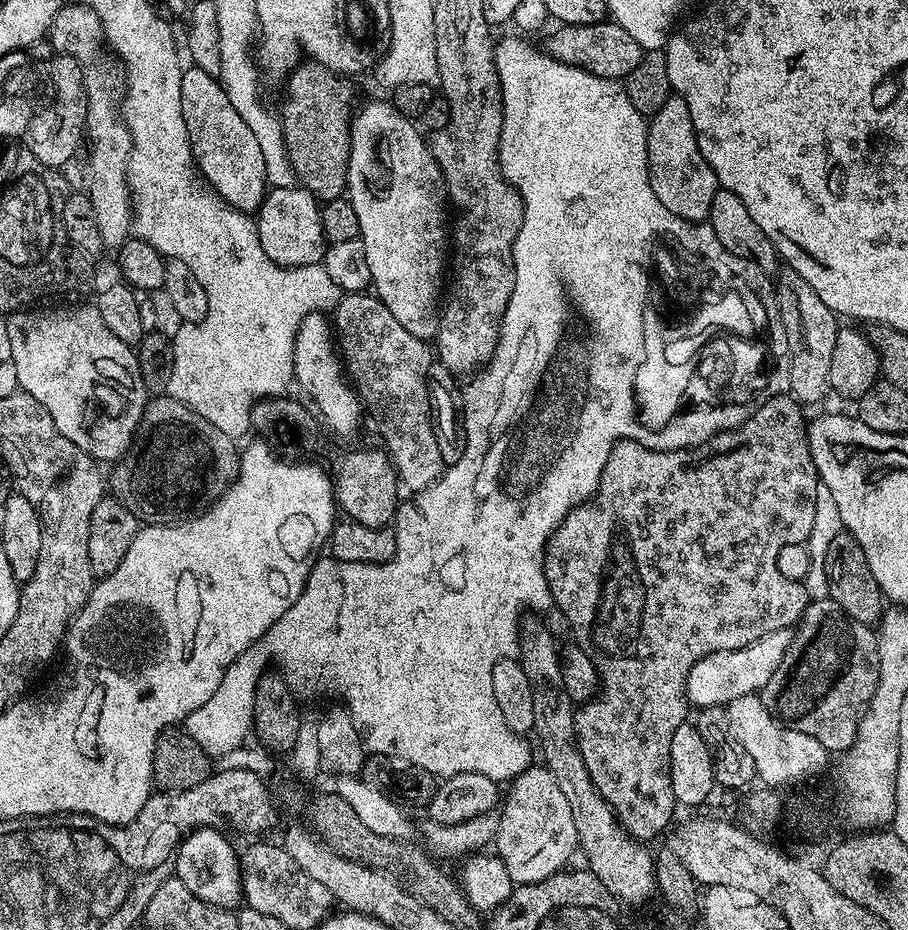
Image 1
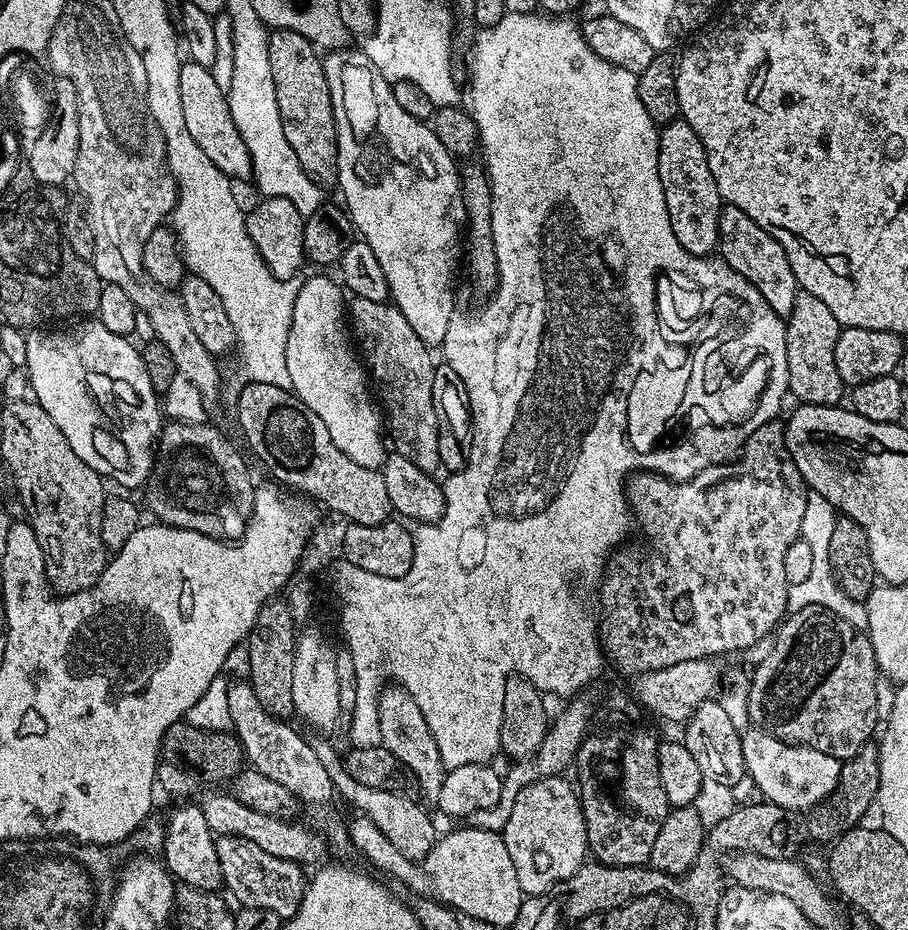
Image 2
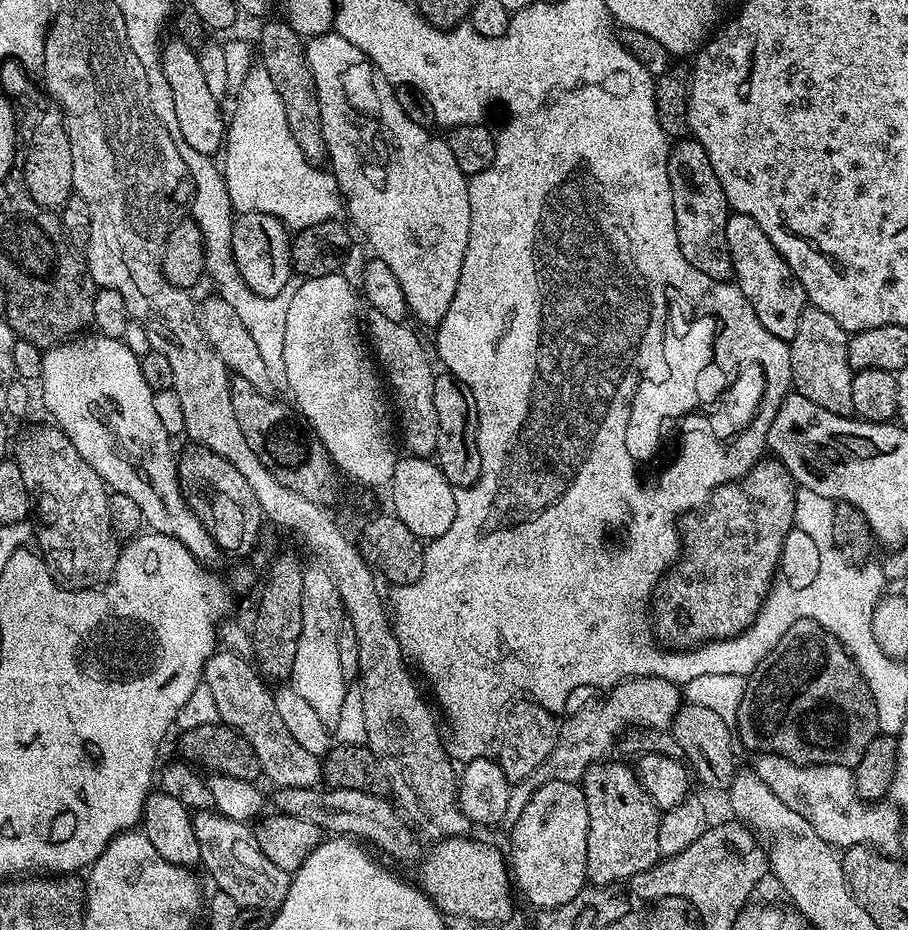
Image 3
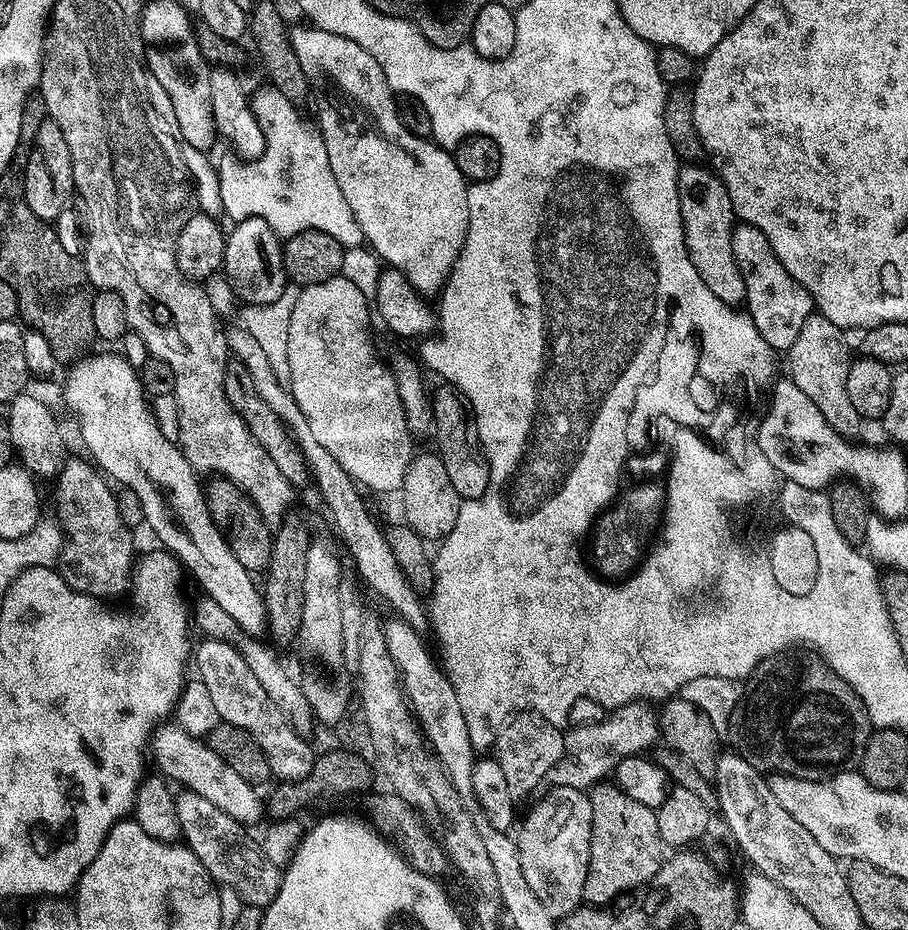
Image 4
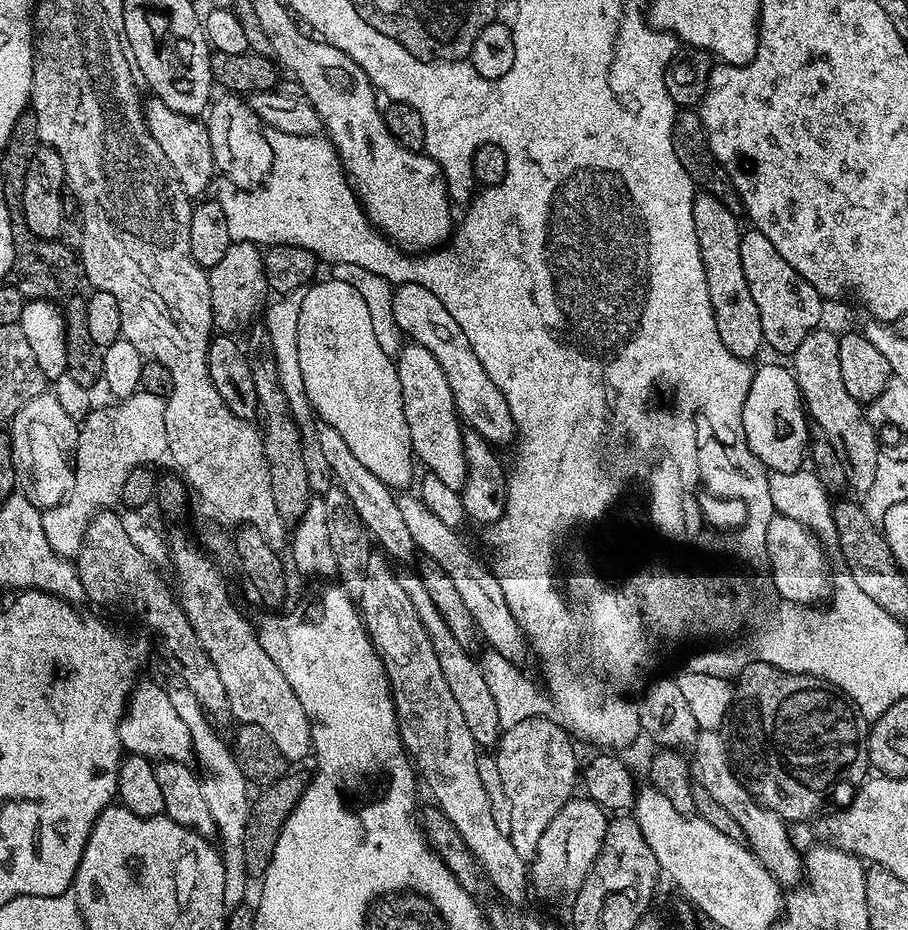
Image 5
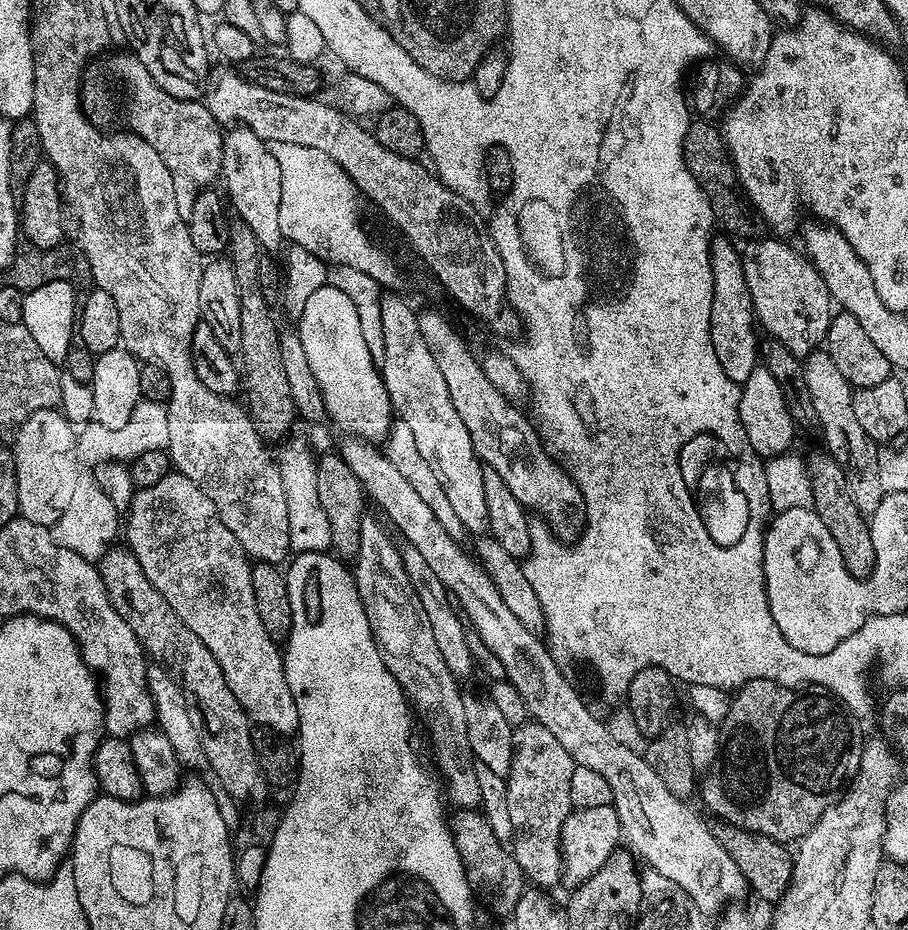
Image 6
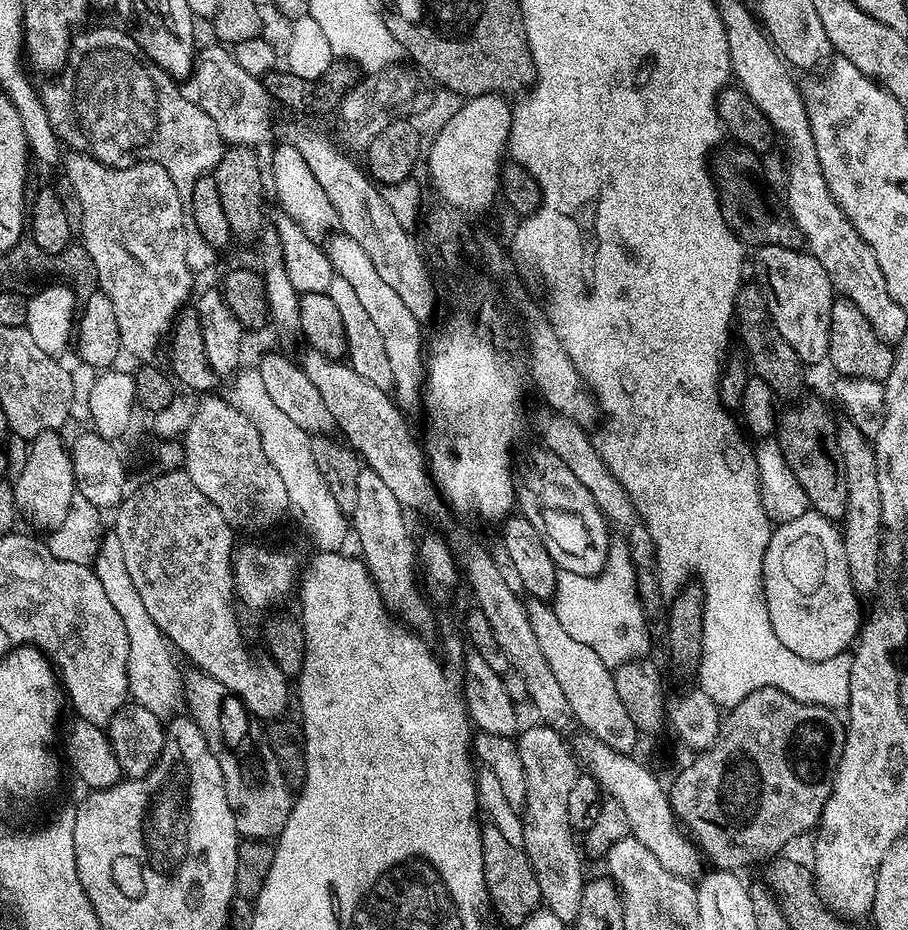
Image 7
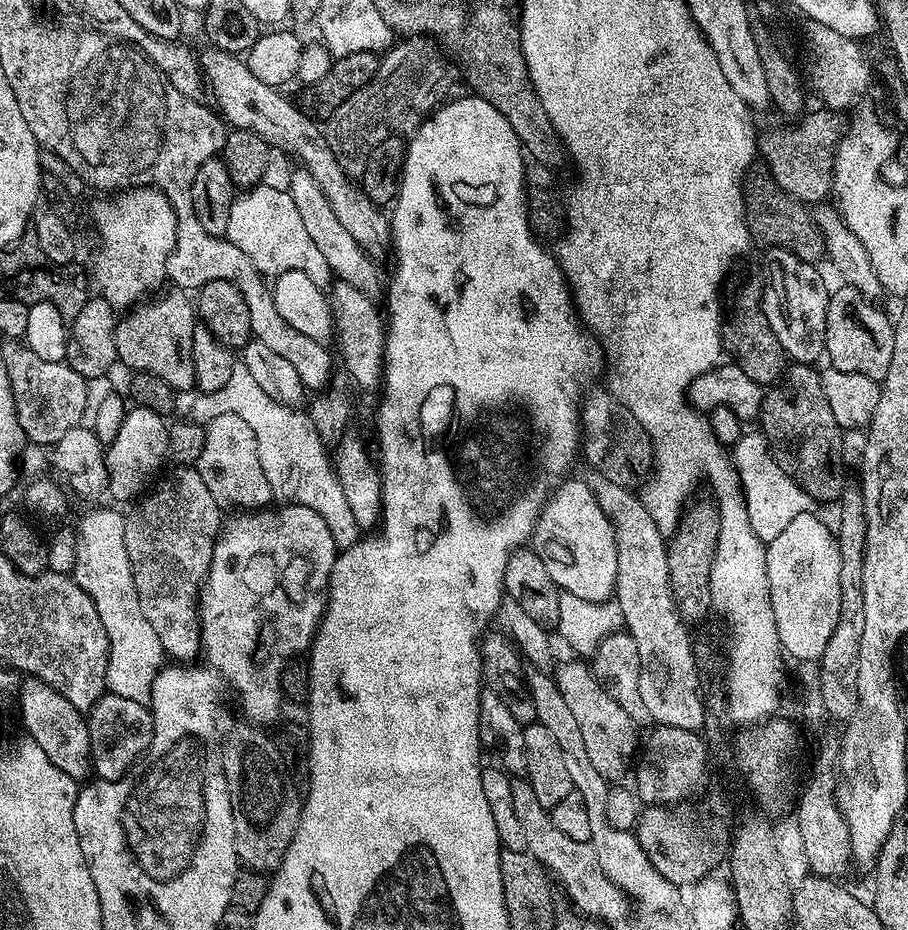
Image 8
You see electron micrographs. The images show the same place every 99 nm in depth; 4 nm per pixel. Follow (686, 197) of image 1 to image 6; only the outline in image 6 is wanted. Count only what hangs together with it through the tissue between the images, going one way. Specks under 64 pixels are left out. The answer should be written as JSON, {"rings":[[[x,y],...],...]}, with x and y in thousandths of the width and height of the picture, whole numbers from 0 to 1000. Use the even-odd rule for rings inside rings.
{"rings":[[[793,252],[785,257],[782,267],[782,286],[784,298],[789,304],[789,326],[785,332],[784,358],[787,358],[787,382],[791,394],[809,413],[819,414],[826,402],[835,395],[835,380],[839,374],[839,366],[833,362],[835,345],[830,325],[826,320],[826,308],[822,308],[822,295],[815,281],[816,268],[801,253]]]}

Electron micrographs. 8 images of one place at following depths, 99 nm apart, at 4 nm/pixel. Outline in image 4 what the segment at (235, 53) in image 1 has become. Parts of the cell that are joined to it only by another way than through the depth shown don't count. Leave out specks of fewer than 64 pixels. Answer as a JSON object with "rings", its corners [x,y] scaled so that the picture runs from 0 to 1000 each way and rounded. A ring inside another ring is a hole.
{"rings":[[[290,94],[282,100],[279,98],[275,106],[284,135],[289,135],[291,163],[276,174],[254,170],[241,177],[246,231],[252,232],[256,239],[283,232],[293,239],[293,243],[303,245],[309,256],[329,249],[354,249],[378,268],[398,266],[402,256],[372,201],[368,183],[363,183],[359,153],[347,145],[339,146],[334,127],[316,120],[312,111],[304,112],[306,100],[303,95]]]}

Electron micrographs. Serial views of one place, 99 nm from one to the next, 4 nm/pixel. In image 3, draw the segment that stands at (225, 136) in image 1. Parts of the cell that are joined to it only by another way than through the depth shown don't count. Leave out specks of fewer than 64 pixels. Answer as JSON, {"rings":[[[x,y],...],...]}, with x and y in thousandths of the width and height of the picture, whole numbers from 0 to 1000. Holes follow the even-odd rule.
{"rings":[[[197,41],[180,48],[176,70],[183,80],[185,95],[192,105],[192,123],[196,123],[196,140],[200,140],[200,151],[219,163],[238,166],[249,155],[249,125],[242,122],[243,109],[231,101],[231,91],[222,80],[219,59]]]}

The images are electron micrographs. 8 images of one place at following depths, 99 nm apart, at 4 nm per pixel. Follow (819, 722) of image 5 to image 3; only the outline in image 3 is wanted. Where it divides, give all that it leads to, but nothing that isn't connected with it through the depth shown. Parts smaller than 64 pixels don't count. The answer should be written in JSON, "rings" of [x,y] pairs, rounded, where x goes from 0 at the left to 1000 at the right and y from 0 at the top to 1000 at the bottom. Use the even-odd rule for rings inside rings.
{"rings":[[[880,667],[861,682],[857,695],[835,712],[835,716],[823,728],[823,748],[819,749],[817,769],[813,775],[813,796],[824,804],[829,804],[829,810],[840,811],[843,809],[854,809],[856,813],[863,813],[867,817],[872,817],[877,822],[925,822],[930,826],[942,827],[945,819],[949,819],[949,811],[954,811],[954,802],[965,791],[970,790],[969,777],[967,776],[967,763],[963,759],[963,751],[949,729],[949,725],[943,719],[943,712],[934,704],[933,699],[925,692],[925,687],[919,682],[914,682],[901,669],[895,667]]]}

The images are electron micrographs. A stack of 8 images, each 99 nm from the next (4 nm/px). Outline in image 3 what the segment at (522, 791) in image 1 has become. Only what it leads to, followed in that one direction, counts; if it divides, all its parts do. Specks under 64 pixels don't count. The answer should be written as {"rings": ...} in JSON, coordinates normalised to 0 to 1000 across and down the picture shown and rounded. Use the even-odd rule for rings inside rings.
{"rings":[[[604,840],[595,848],[588,849],[587,857],[570,878],[570,884],[562,890],[564,897],[564,920],[562,918],[562,938],[567,954],[590,975],[590,978],[613,976],[628,966],[632,966],[644,955],[649,945],[645,905],[648,904],[648,876],[642,846],[638,842]]]}

